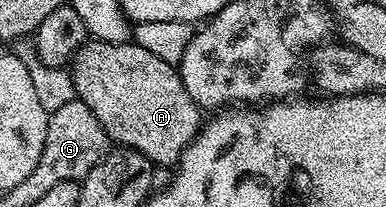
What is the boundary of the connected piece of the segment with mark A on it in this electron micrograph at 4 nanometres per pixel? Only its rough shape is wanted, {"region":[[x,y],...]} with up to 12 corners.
{"region":[[88,40],[69,72],[110,142],[174,166],[203,126],[178,68]]}

